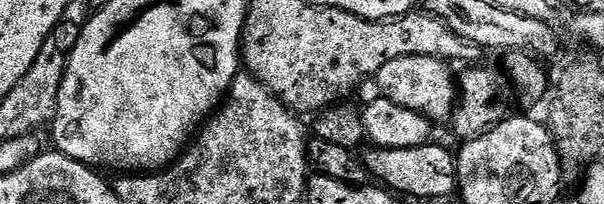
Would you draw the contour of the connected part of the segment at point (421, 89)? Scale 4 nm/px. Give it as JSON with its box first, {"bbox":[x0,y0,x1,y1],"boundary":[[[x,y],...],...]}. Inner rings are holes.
{"bbox":[374,55,458,123],"boundary":[[[409,55],[382,66],[374,79],[380,86],[383,99],[420,113],[433,123],[447,123],[453,117],[458,101],[456,74],[454,76],[451,68],[445,60],[429,58],[428,55]]]}

